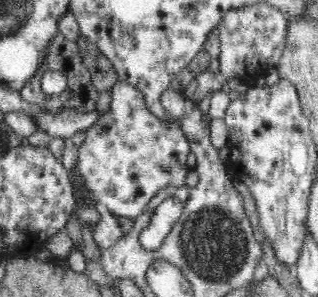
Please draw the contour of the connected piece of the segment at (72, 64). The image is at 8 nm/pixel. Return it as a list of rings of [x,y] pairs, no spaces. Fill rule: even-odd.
[[[59,33],[55,38],[53,38],[53,40],[51,40],[49,52],[47,53],[46,61],[43,62],[43,66],[41,66],[41,68],[35,72],[33,78],[25,84],[20,91],[20,94],[26,102],[39,104],[49,111],[55,111],[65,107],[70,110],[85,112],[95,108],[100,92],[95,89],[95,85],[92,83],[90,70],[84,65],[77,43],[67,40],[61,33]],[[45,70],[59,70],[59,72],[62,72],[66,76],[67,88],[62,94],[57,94],[57,96],[48,96],[43,92],[43,90],[41,90],[39,78],[41,78],[41,74],[43,74]]]

